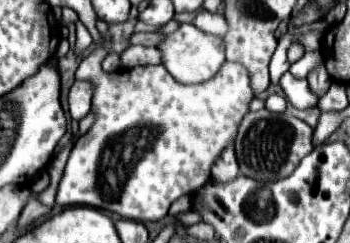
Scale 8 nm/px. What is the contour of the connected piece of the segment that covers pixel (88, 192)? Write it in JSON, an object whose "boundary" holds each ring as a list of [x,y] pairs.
{"boundary":[[[97,47],[97,51],[81,61],[75,73],[77,79],[93,85],[91,111],[95,113],[95,123],[75,141],[55,203],[61,207],[89,205],[133,221],[159,221],[167,215],[175,199],[201,189],[211,179],[213,159],[233,141],[239,121],[249,111],[249,101],[253,99],[249,75],[239,63],[225,63],[217,79],[199,85],[183,85],[177,83],[161,65],[105,73],[101,69],[103,57],[105,51]]]}

